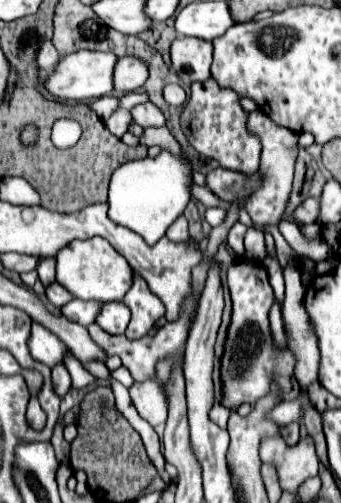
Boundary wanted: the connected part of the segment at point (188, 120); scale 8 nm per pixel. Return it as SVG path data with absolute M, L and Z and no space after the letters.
M209 78L191 84L191 98L181 112L181 128L199 154L217 160L223 168L253 174L261 160L261 140L249 132L247 118L249 112L243 110L241 96L231 88L221 88L213 78Z

